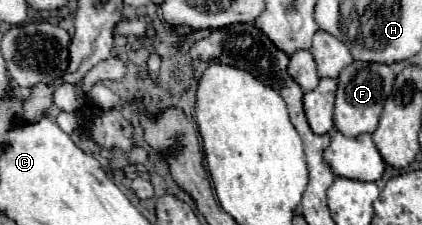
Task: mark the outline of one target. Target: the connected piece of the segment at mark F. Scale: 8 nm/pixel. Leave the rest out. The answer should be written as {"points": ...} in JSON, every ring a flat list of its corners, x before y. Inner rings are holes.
{"points":[[352,62,338,76,338,92,336,92,336,108,334,108,334,126,344,136,360,136,366,132,374,132,378,128,378,120,384,108,386,98,392,92,394,72,388,64,376,62]]}

